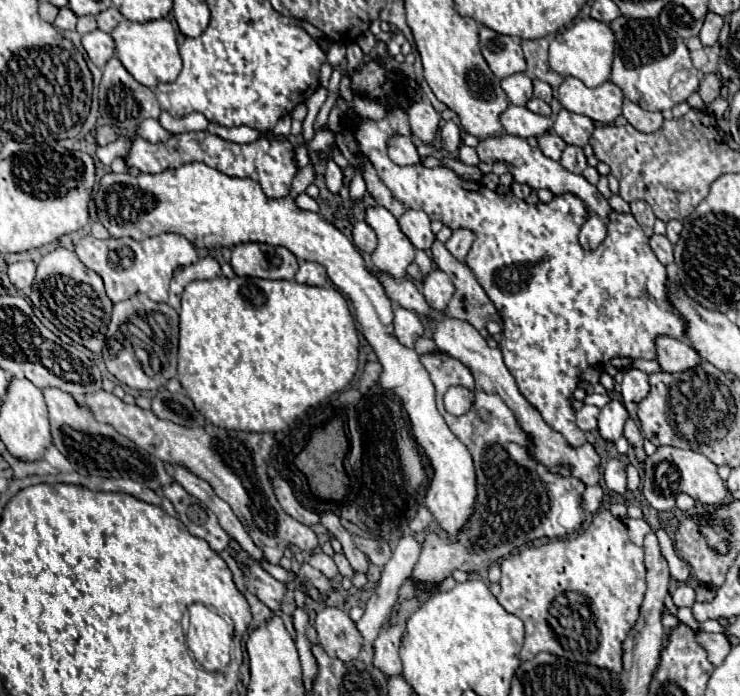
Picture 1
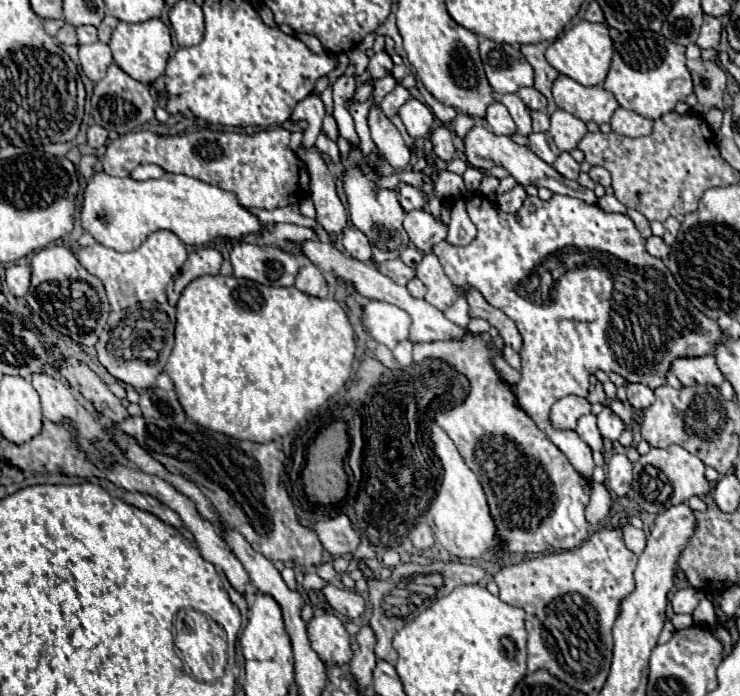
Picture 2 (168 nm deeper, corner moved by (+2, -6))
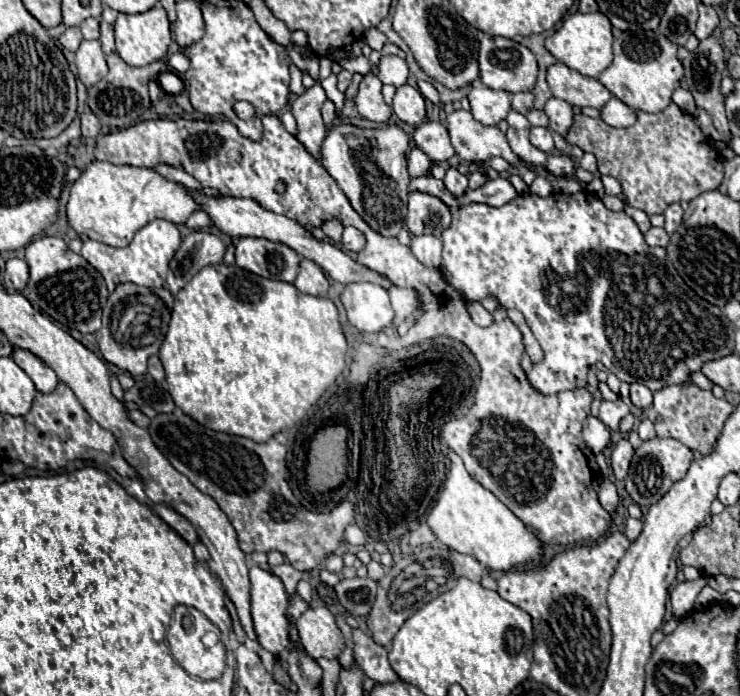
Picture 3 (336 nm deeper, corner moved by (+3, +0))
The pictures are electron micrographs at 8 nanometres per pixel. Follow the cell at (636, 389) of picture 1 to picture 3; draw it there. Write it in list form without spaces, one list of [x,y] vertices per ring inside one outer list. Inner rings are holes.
[[[632,383],[630,385],[630,399],[636,407],[640,409],[646,409],[652,405],[652,391],[646,387],[646,385],[640,385],[640,383]]]

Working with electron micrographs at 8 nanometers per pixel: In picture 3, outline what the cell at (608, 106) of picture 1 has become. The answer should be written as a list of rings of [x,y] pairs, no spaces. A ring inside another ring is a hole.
[[[554,63],[548,69],[548,87],[556,99],[576,107],[602,109],[612,99],[612,93],[598,79],[584,77],[564,63]]]

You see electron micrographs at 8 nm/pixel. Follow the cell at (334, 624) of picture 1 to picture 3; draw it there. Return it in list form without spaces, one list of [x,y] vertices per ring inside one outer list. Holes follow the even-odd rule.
[[[326,607],[306,609],[298,619],[296,627],[304,649],[314,657],[336,659],[344,651],[344,637],[336,625],[332,611]]]

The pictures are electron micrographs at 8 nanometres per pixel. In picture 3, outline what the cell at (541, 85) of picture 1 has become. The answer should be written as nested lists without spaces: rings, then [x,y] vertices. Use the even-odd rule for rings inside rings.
[[[522,91],[522,93],[514,93],[512,95],[512,109],[516,109],[518,113],[528,113],[532,111],[534,105],[534,93],[532,91]]]

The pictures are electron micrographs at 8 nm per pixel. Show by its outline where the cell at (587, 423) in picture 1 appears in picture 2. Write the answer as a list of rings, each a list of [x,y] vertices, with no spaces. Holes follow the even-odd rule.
[[[583,415],[577,423],[577,435],[593,449],[593,451],[599,451],[603,447],[603,437],[597,429],[597,423],[595,423],[595,415]]]

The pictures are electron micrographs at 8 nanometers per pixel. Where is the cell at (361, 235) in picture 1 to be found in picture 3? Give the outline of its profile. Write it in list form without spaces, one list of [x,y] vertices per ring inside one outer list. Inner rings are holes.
[[[344,227],[344,233],[342,233],[342,245],[346,251],[362,251],[364,245],[366,245],[366,239],[364,239],[364,233],[360,233],[360,229],[356,227]]]

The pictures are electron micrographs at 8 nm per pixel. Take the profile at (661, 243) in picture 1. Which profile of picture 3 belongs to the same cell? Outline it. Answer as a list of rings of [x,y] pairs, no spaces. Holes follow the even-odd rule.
[[[650,227],[650,231],[644,233],[644,237],[646,237],[646,243],[652,245],[652,247],[656,247],[656,245],[666,247],[668,241],[670,241],[670,237],[666,235],[666,231],[662,227]]]

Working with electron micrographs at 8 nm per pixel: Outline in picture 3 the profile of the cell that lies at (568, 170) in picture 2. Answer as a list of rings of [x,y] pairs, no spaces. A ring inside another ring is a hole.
[[[550,155],[546,161],[546,169],[558,177],[570,177],[574,173],[574,161],[566,155]]]

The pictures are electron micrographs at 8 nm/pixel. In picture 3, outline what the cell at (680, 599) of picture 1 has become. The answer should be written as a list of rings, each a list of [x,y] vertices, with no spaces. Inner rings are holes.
[[[700,577],[696,581],[682,581],[670,589],[670,601],[672,601],[672,611],[674,611],[676,619],[680,619],[692,611],[694,601],[696,601],[698,593],[704,589],[704,585],[706,585],[706,579]]]

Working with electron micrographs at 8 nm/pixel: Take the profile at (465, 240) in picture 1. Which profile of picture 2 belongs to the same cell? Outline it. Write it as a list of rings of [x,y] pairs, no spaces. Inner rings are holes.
[[[465,191],[463,195],[459,195],[453,201],[451,207],[451,221],[449,221],[449,235],[447,241],[453,245],[467,245],[475,239],[475,225],[471,223],[467,211],[465,211],[465,199],[469,199],[469,195],[473,195],[471,191]]]

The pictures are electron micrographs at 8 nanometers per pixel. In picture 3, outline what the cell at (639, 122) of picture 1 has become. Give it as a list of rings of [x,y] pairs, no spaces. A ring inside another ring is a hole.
[[[612,97],[604,107],[602,107],[602,121],[606,121],[612,127],[630,127],[636,123],[636,111],[622,103],[620,99]]]

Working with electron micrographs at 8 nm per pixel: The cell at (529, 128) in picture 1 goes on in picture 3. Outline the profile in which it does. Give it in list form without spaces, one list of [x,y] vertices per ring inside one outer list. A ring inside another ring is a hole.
[[[474,85],[468,93],[474,119],[482,125],[498,125],[510,111],[510,95],[506,91],[488,89],[486,85]]]

